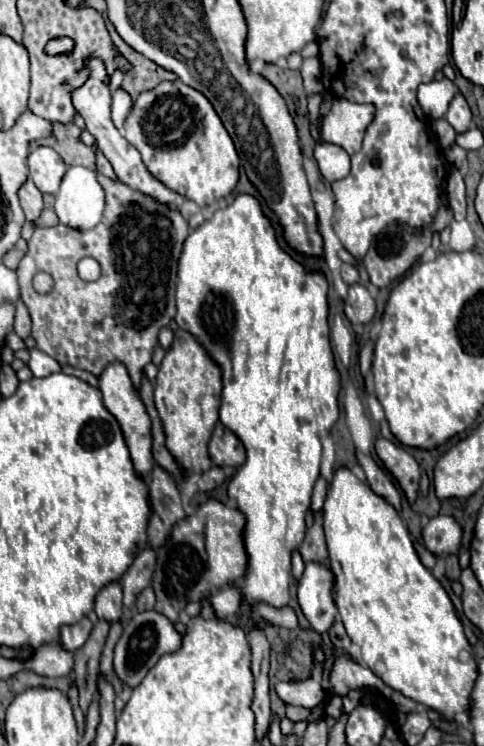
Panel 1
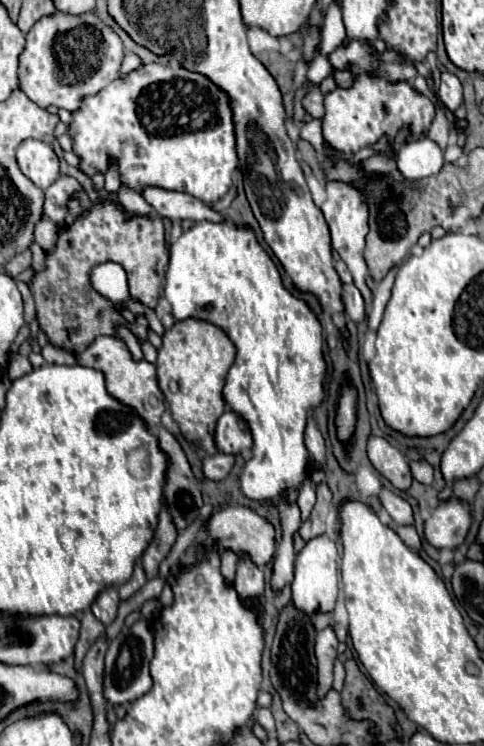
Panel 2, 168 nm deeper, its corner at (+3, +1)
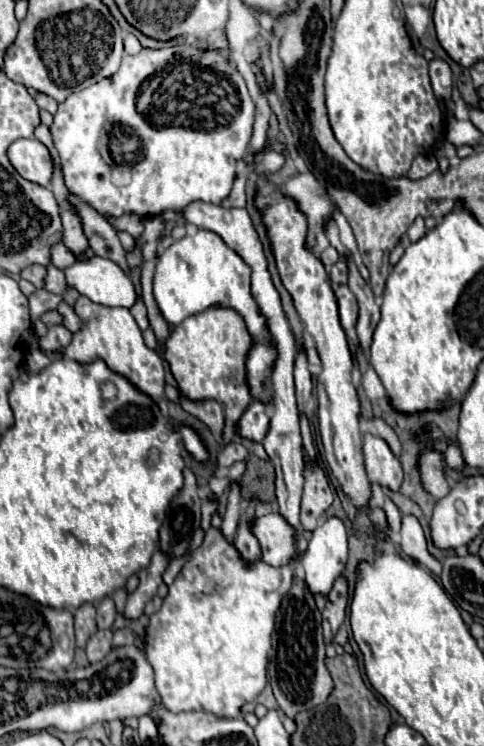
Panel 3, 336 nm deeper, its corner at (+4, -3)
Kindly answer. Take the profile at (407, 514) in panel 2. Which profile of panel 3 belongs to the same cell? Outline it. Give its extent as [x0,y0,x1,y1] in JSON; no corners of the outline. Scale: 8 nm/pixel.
[400,515,442,575]

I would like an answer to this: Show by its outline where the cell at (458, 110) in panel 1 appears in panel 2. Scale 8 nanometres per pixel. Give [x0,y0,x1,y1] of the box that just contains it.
[439,71,463,111]

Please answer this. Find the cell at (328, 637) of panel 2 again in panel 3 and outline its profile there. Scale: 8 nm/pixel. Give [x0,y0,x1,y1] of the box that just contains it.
[322,575,348,641]

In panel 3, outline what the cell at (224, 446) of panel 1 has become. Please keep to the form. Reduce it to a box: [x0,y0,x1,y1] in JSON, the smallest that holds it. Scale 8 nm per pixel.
[240,401,270,441]

